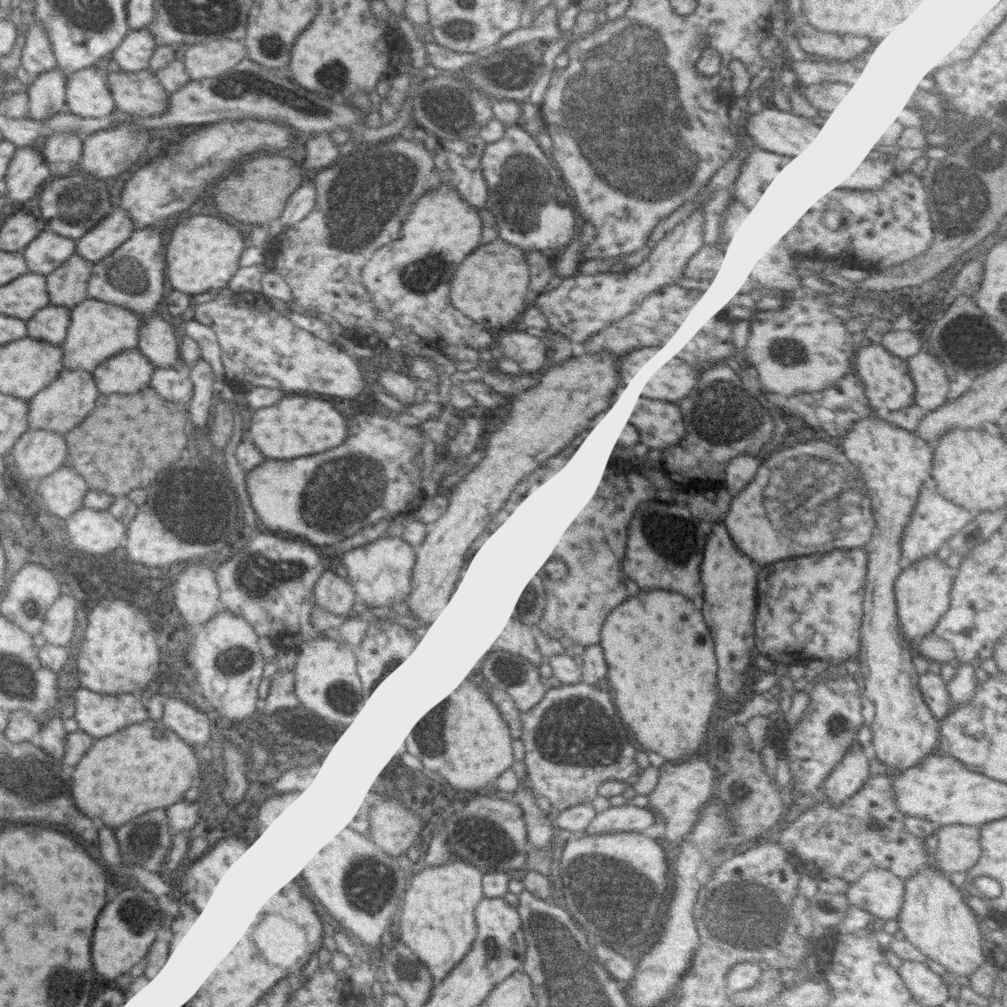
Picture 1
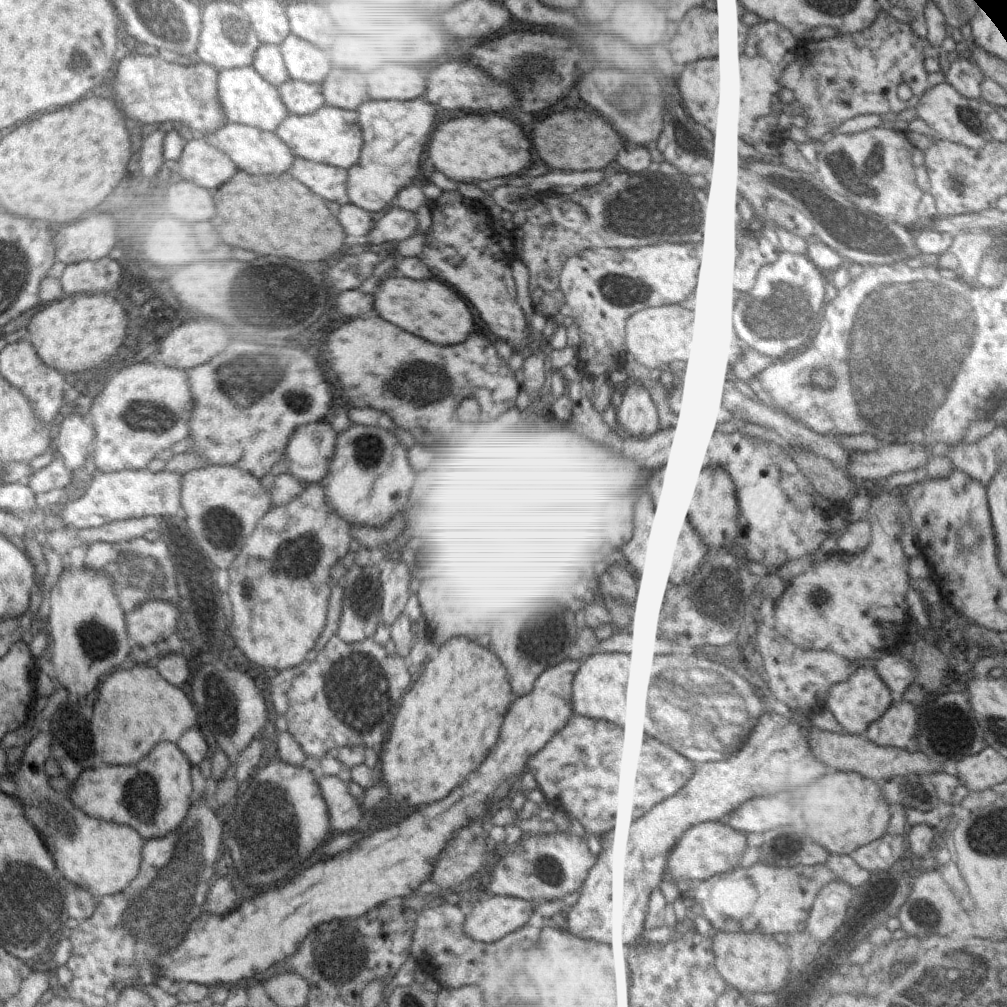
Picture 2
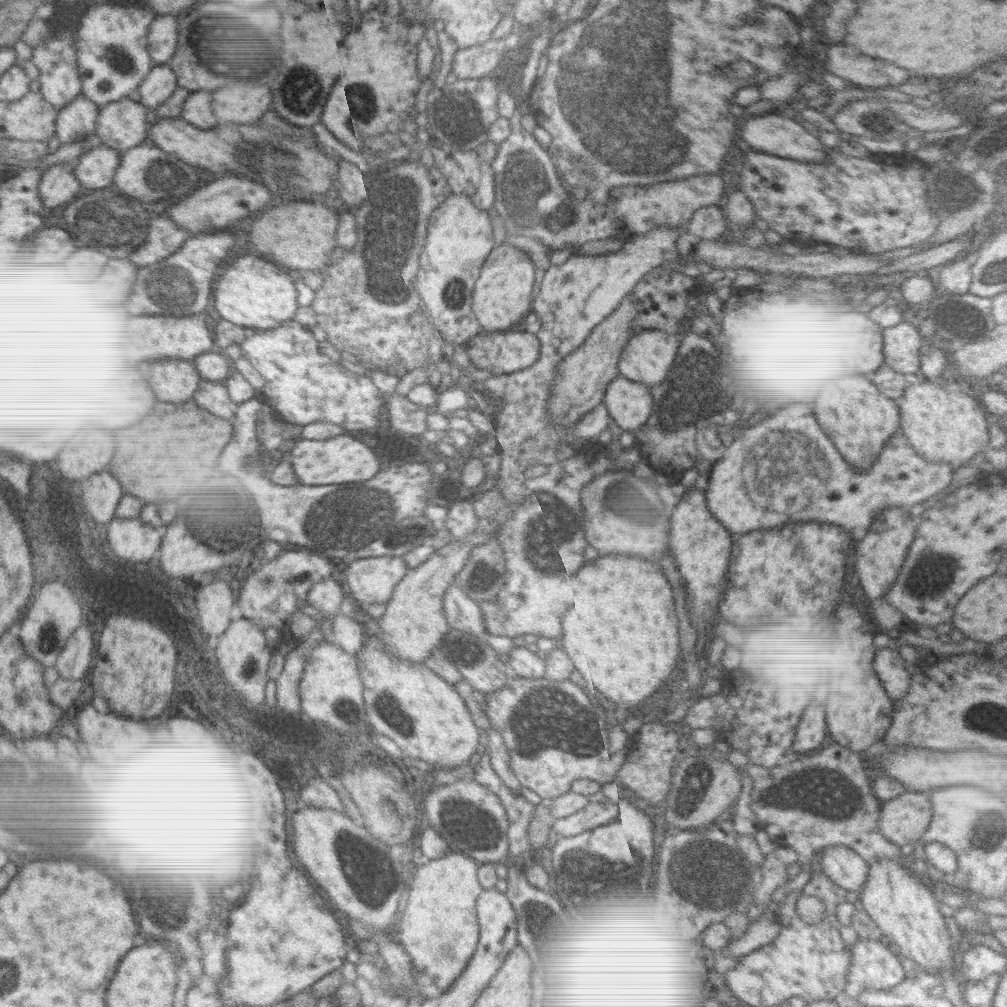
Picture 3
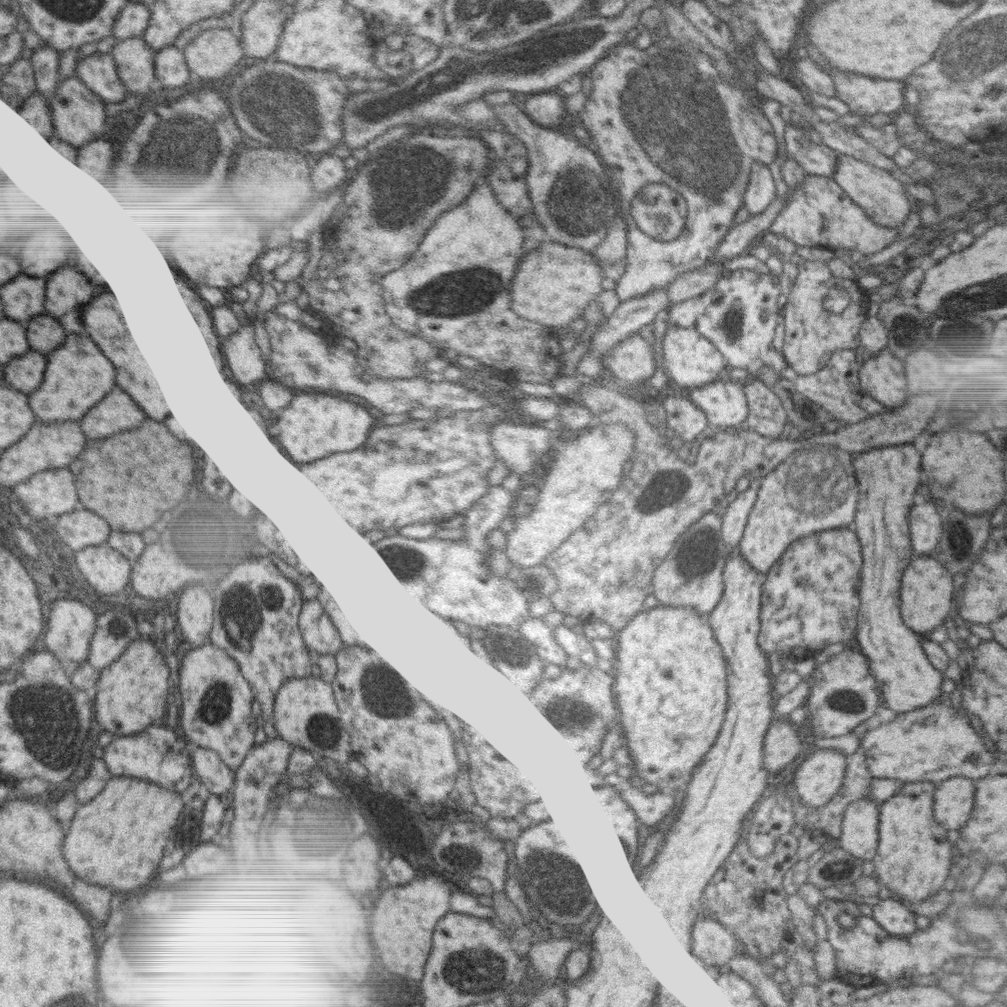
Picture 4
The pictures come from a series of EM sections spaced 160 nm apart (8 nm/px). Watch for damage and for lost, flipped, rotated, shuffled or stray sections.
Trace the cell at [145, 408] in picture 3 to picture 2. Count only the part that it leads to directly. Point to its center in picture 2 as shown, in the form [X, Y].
[257, 152]

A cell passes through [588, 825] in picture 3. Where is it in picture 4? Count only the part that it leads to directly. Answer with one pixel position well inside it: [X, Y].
[652, 808]

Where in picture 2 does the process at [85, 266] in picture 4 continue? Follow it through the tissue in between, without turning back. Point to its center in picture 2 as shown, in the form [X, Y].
[454, 85]

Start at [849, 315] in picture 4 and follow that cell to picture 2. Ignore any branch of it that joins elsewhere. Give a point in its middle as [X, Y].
[853, 607]

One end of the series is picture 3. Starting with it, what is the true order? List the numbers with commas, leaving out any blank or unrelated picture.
3, 1, 2, 4

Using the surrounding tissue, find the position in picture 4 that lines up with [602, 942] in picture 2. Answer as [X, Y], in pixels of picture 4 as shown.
[922, 710]

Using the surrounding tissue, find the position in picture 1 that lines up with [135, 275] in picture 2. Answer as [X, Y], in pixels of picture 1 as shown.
[96, 583]

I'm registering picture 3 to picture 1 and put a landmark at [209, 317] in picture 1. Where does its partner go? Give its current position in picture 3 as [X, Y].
[257, 352]

